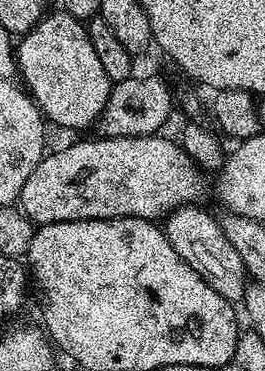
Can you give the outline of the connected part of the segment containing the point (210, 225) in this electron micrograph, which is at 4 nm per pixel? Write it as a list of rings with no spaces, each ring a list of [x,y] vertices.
[[[197,204],[182,205],[165,218],[164,232],[168,243],[172,243],[172,251],[216,291],[225,301],[231,303],[241,302],[242,296],[246,293],[248,274],[244,263],[240,259],[240,251],[228,243],[228,239],[222,230],[221,220],[213,217],[206,209],[198,209]]]

